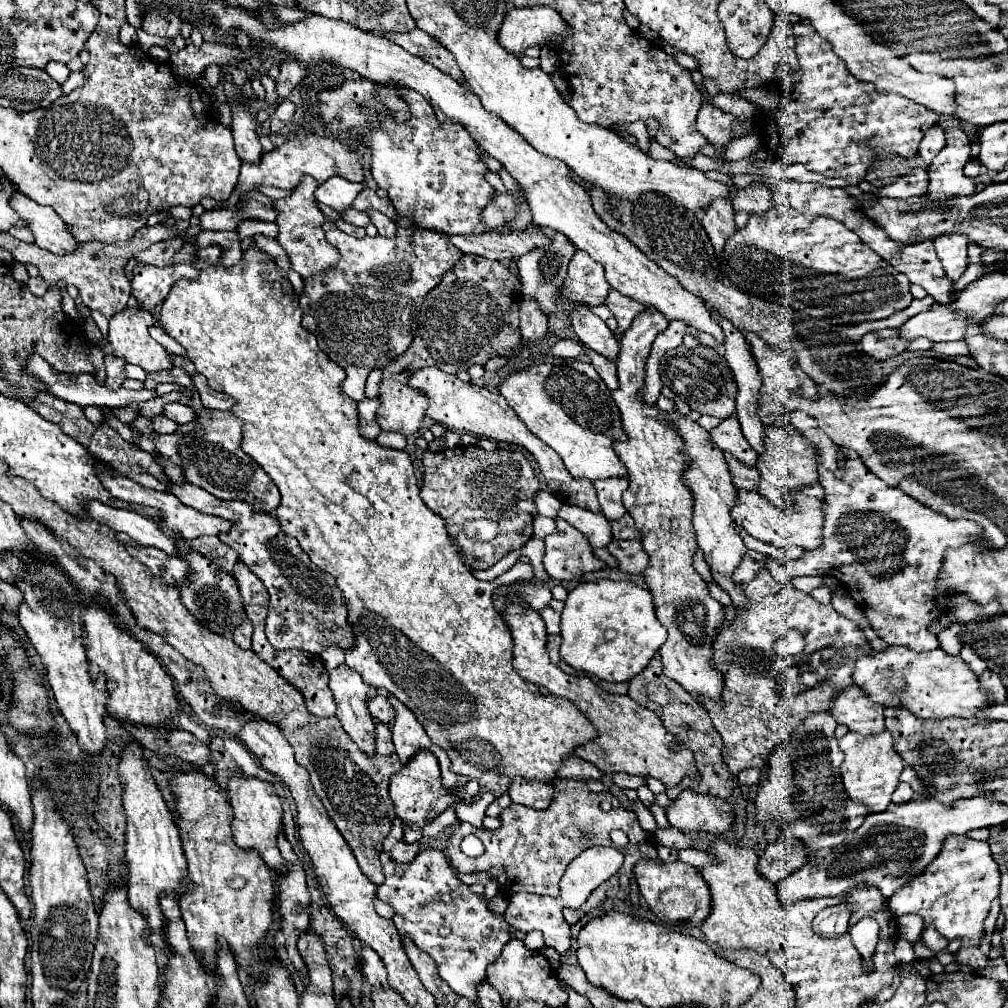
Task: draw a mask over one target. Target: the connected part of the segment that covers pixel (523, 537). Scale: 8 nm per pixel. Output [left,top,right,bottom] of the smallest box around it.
[422,446,540,570]

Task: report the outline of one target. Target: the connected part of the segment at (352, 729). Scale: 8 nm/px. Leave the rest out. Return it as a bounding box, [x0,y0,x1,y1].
[330,664,376,756]

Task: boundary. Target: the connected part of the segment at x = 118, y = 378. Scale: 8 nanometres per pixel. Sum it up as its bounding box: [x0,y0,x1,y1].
[104,354,126,390]

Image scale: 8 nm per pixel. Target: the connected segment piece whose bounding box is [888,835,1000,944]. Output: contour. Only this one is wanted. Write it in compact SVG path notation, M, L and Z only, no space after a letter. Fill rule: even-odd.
M951 835L942 844L938 856L902 890L896 890L888 900L892 912L918 914L924 918L926 926L936 926L936 930L948 938L962 938L962 944L982 940L982 922L990 912L992 900L998 896L1000 870L990 854L988 842L978 842L968 836Z

